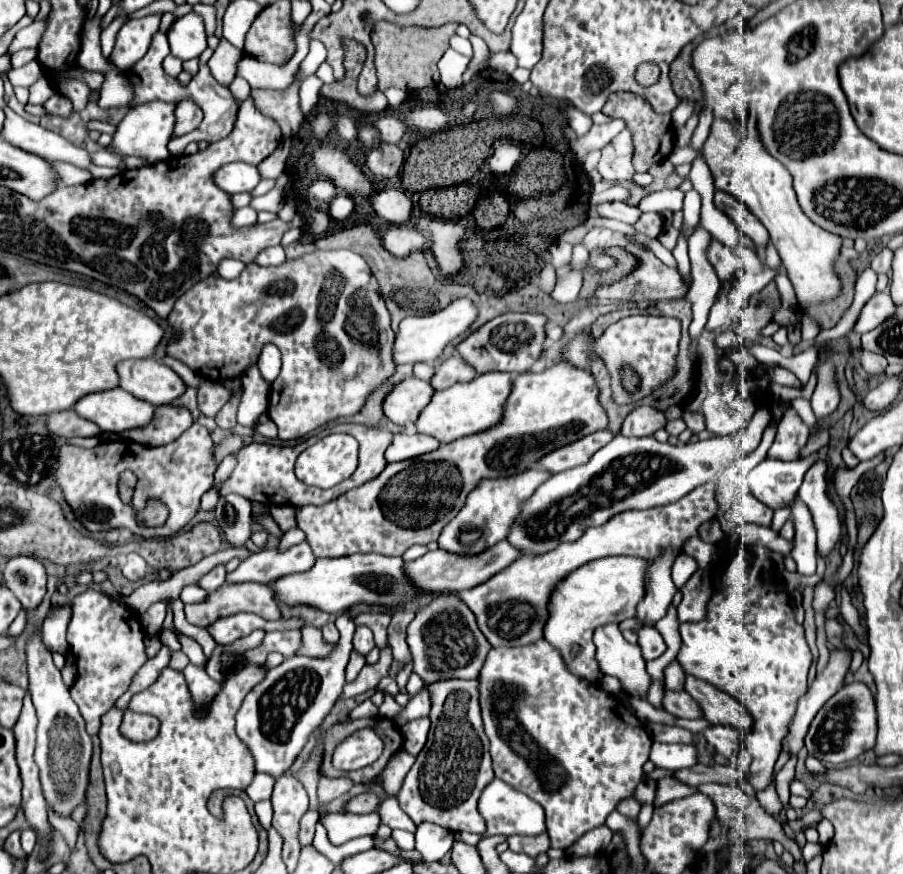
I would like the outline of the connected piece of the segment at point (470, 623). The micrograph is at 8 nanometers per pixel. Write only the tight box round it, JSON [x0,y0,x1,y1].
[396,595,490,725]

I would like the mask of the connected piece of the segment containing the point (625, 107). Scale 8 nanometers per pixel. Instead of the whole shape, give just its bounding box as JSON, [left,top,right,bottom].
[602,93,674,173]

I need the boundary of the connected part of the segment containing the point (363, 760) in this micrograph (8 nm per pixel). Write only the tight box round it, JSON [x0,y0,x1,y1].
[334,727,384,771]

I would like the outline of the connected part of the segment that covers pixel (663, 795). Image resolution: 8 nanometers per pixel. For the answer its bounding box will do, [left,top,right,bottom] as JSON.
[654,777,696,807]

